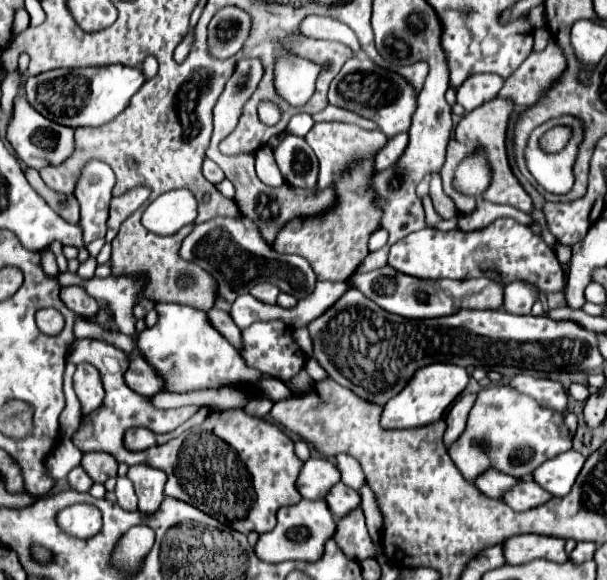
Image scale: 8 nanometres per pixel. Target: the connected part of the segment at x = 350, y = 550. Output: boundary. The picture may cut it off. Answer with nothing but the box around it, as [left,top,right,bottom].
[334,507,382,561]

